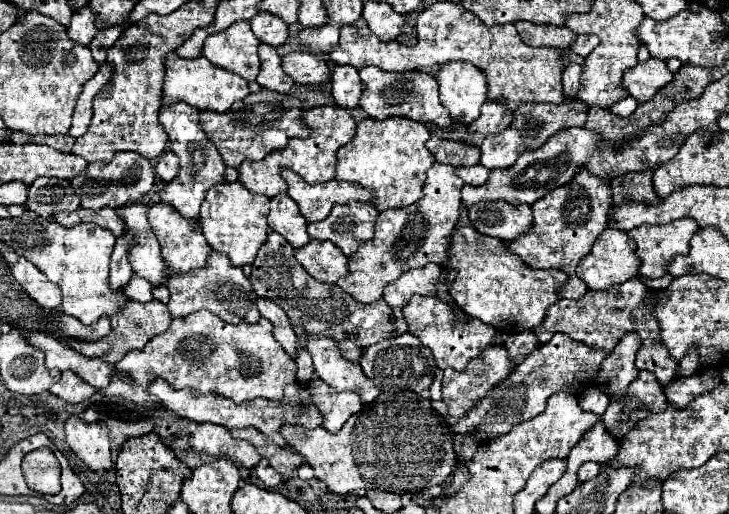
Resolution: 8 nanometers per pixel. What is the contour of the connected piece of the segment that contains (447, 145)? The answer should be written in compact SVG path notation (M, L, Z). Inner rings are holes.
M431 136L429 142L425 142L427 150L437 158L441 164L451 164L451 166L475 166L479 164L479 148L463 144L463 142L453 142L453 140L441 140L437 136Z

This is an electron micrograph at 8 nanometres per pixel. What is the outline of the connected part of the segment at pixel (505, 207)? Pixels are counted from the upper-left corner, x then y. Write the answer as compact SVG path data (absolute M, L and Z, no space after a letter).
M479 202L469 208L469 222L477 232L499 238L515 240L521 232L529 230L533 222L531 206L513 206L509 202Z

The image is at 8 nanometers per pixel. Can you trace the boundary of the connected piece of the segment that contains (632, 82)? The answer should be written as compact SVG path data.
M647 60L637 64L623 74L623 88L633 96L637 102L651 100L665 84L673 80L667 64L661 60Z

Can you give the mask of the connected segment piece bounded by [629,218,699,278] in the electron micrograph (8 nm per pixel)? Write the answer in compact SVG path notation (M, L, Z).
M679 218L663 226L639 226L629 232L637 242L637 256L641 258L641 276L661 278L665 276L665 264L677 256L689 252L689 240L697 232L693 218Z

